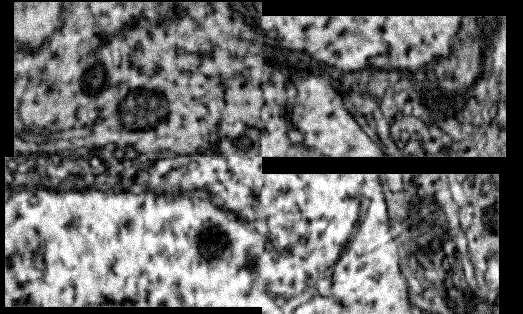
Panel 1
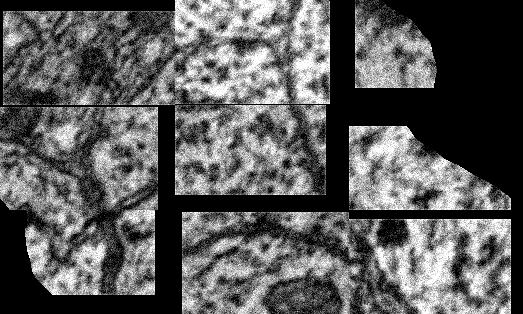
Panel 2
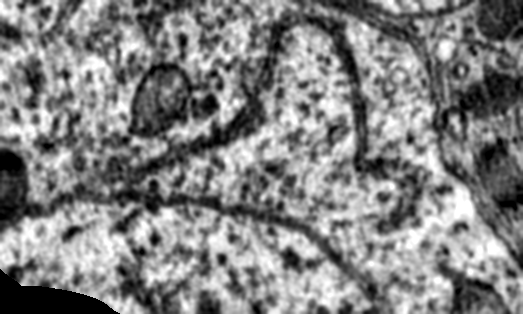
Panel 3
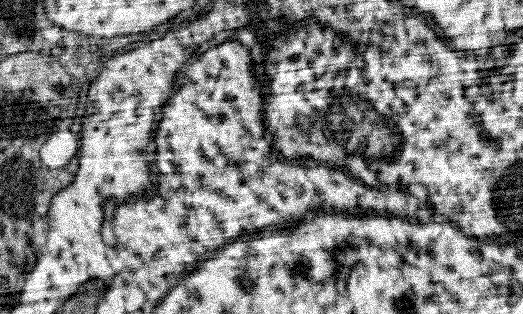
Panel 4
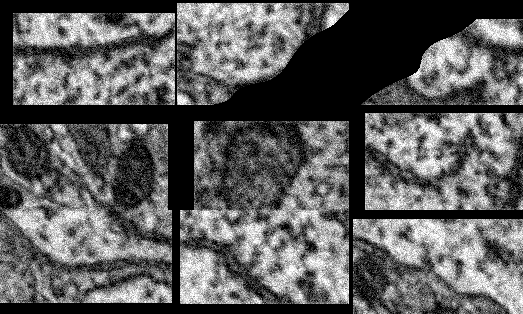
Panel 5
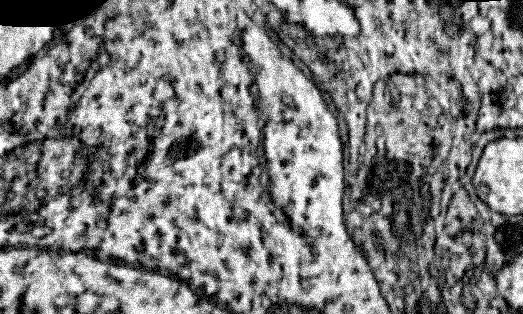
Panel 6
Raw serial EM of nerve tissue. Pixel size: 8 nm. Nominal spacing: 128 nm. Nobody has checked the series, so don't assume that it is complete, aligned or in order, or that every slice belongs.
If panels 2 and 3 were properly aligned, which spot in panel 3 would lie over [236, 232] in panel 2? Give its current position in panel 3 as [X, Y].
[266, 87]

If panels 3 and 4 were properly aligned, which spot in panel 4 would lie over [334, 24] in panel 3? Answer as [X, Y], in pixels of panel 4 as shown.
[188, 45]

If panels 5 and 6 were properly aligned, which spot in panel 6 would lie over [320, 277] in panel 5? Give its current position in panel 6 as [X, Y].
[220, 133]

